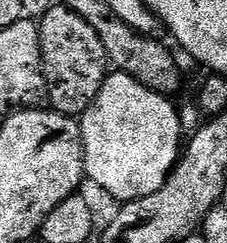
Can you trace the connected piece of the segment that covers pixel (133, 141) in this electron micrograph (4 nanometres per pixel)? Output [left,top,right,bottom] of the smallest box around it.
[79,73,182,204]

